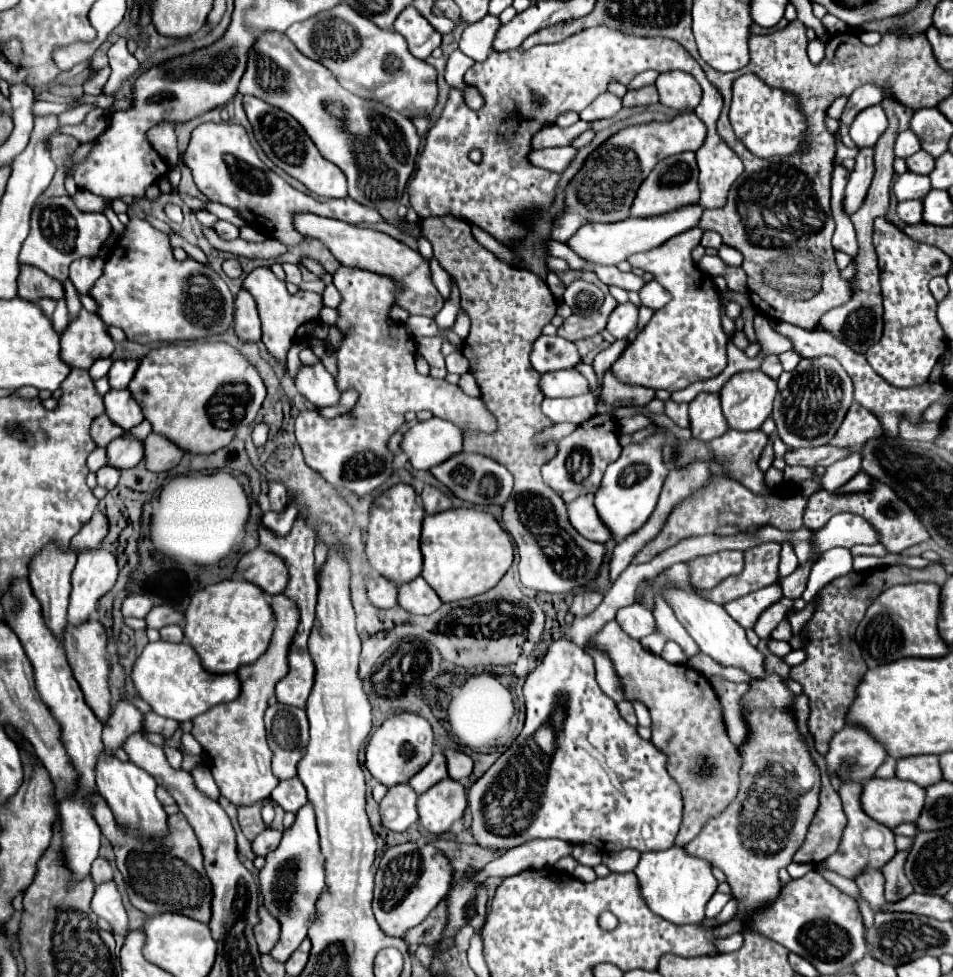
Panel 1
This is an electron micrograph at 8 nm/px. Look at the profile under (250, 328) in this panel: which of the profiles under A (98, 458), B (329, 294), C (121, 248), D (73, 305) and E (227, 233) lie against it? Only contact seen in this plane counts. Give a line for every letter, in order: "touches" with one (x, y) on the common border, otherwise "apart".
A: apart
B: apart
C: touches (234, 312)
D: apart
E: apart

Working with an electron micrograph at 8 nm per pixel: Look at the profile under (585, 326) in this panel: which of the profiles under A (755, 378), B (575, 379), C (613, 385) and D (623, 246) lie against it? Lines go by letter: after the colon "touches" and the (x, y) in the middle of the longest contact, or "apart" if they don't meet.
A: apart
B: apart
C: apart
D: apart

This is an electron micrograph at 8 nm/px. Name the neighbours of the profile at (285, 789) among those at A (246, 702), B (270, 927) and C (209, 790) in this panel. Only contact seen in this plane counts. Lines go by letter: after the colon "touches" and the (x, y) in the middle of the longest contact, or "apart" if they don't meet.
A: touches (273, 788)
B: apart
C: apart

